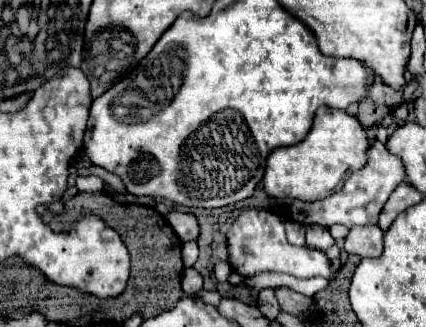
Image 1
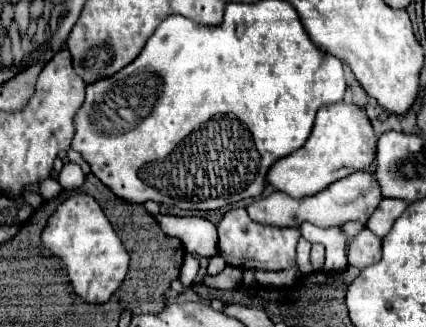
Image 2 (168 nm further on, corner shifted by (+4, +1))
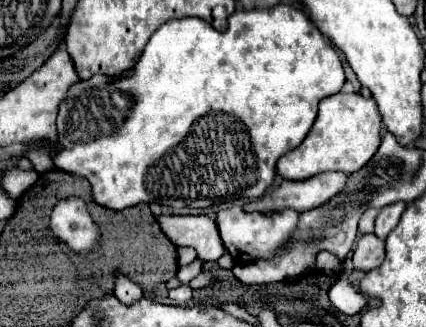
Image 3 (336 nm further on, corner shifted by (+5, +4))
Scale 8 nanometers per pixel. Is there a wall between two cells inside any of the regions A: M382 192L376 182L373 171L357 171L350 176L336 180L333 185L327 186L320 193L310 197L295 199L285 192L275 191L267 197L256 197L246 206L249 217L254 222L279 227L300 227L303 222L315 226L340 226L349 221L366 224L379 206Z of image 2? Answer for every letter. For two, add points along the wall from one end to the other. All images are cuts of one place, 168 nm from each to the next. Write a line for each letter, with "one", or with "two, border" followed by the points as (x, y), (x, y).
A: one

